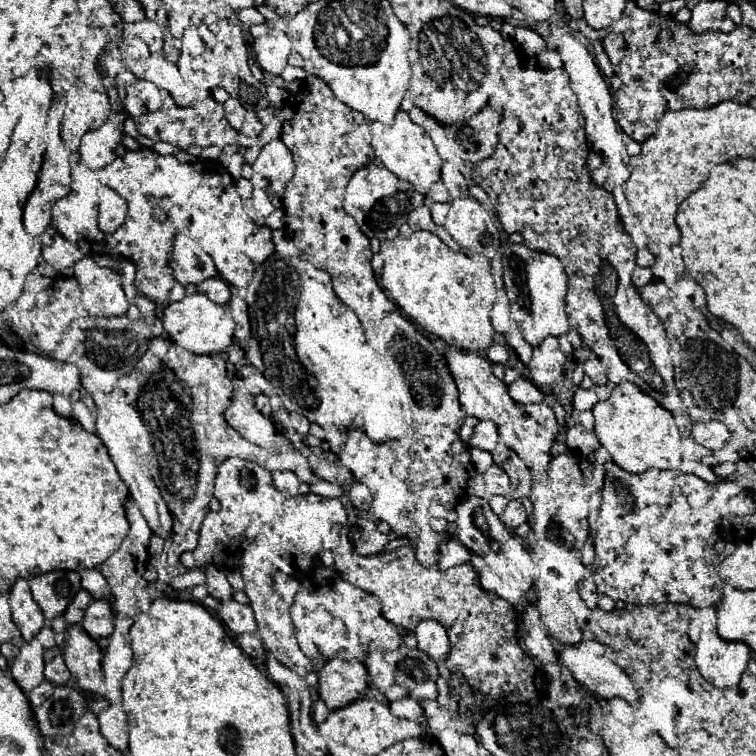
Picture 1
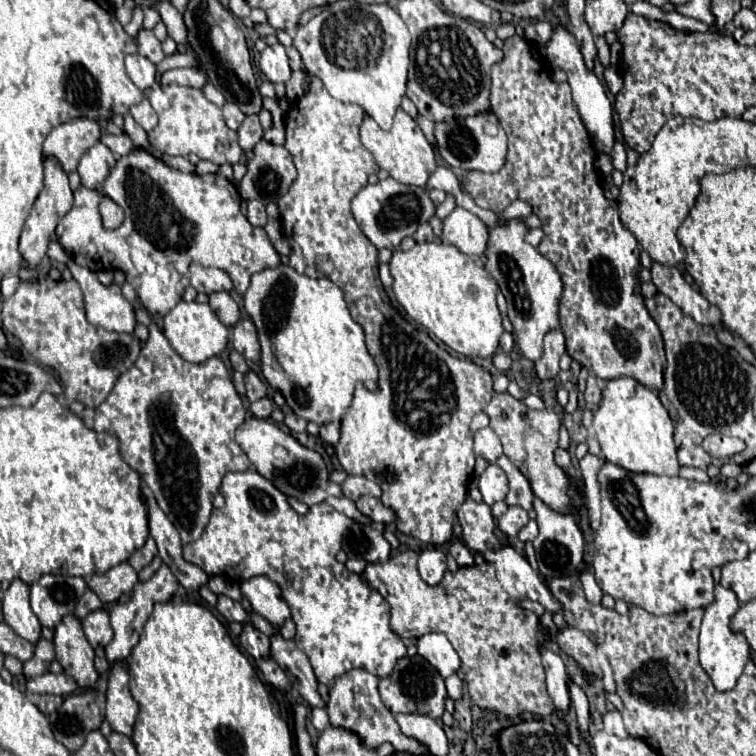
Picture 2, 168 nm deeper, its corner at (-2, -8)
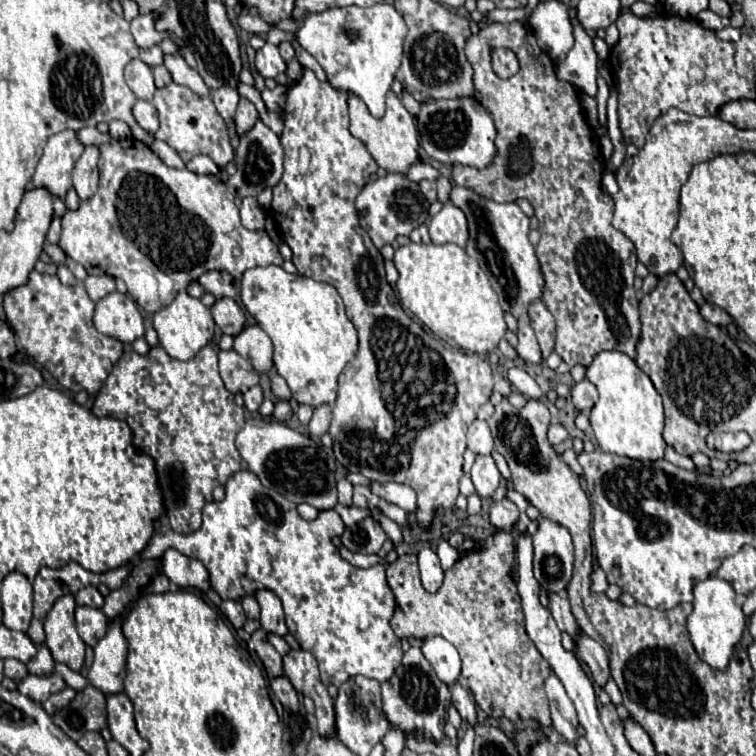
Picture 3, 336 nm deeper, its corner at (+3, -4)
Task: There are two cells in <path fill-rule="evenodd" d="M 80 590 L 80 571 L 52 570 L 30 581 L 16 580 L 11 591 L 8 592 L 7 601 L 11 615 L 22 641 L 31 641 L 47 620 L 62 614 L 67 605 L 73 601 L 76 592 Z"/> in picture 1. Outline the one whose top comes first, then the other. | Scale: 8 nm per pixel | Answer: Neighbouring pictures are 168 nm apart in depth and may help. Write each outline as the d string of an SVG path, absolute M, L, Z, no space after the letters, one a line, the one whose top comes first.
M52 570L29 581L31 594L48 620L62 614L80 590L80 571Z
M16 580L6 597L21 640L31 641L47 620L39 604L33 600L29 581Z

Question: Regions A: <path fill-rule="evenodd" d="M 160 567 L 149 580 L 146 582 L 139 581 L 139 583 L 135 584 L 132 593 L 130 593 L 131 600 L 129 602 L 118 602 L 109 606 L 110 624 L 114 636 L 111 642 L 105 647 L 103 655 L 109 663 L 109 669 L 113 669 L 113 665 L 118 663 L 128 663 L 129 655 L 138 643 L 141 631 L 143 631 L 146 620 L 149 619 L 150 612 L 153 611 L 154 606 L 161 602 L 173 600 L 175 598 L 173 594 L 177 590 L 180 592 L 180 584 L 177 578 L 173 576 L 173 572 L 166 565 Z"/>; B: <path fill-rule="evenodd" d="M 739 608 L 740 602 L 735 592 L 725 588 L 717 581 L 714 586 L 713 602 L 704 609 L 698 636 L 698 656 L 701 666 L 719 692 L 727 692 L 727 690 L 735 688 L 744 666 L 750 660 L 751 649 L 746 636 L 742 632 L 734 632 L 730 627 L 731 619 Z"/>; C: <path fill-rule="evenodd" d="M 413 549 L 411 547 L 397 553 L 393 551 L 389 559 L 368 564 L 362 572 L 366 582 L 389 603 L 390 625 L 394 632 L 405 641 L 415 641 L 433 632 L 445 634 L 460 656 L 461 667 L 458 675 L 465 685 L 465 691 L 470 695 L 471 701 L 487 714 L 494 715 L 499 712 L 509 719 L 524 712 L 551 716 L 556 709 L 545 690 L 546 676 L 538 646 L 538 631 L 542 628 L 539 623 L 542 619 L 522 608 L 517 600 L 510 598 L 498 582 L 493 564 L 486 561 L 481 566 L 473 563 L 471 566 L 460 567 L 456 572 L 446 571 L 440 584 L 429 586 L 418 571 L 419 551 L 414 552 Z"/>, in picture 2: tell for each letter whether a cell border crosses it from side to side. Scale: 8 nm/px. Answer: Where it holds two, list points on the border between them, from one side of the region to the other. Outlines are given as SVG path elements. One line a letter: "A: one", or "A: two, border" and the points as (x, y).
A: one
B: one
C: one

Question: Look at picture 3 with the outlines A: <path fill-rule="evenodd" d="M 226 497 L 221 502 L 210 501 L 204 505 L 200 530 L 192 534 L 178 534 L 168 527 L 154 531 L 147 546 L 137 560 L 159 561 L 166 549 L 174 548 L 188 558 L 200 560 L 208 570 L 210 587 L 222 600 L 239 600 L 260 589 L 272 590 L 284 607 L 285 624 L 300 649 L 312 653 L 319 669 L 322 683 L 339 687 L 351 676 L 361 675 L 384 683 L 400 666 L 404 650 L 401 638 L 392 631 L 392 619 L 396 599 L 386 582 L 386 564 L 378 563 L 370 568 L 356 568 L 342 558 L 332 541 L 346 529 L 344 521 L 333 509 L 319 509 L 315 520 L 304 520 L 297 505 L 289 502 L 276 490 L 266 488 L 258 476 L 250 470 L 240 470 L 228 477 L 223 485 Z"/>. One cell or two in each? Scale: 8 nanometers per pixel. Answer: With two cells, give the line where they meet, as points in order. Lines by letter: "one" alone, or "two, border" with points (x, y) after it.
A: one

